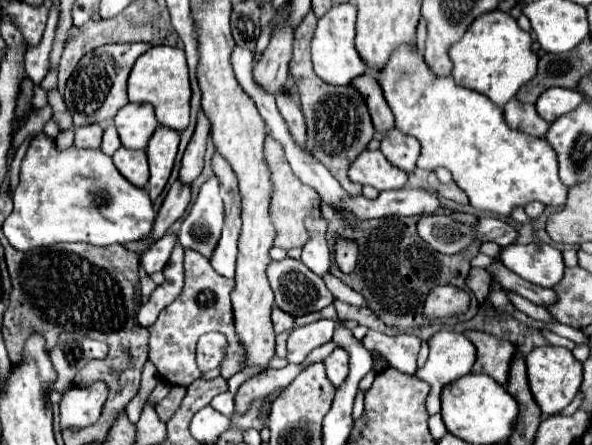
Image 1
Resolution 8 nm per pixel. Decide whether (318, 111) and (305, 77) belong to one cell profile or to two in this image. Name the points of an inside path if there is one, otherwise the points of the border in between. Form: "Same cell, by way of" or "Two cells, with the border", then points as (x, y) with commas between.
Same cell, by way of (314, 95)

